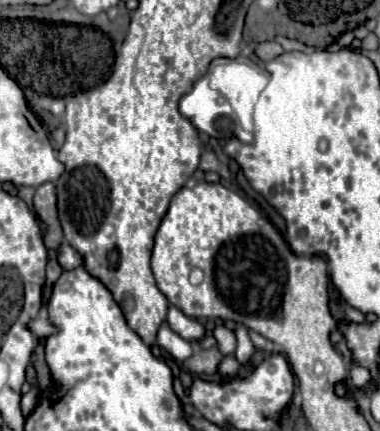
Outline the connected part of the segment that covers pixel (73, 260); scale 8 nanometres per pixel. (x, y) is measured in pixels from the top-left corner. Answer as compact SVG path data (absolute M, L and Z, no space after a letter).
M63 244L59 248L59 264L63 266L63 270L73 270L83 264L83 258L79 256L79 252L75 248L71 248L69 244Z

